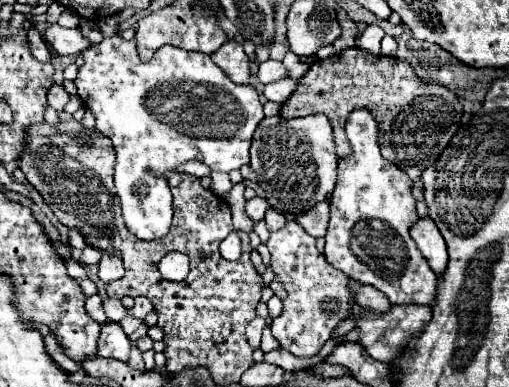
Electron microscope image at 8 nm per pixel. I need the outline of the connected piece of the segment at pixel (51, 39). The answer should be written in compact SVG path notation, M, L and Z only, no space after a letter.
M50 25L44 33L44 41L56 55L80 55L92 47L90 39L86 39L78 29L64 29L60 25Z

